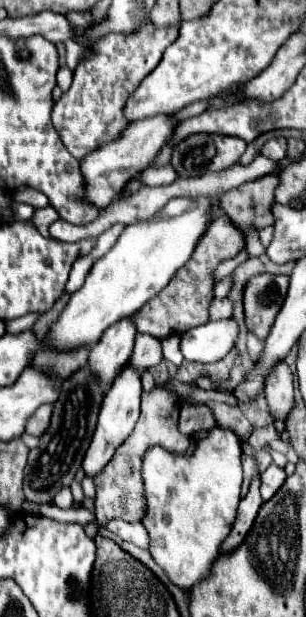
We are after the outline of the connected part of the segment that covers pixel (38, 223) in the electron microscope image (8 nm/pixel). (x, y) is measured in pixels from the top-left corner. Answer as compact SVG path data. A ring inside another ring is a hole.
M51 205L45 207L45 209L35 209L35 213L33 213L33 225L35 225L41 233L49 233L47 227L49 227L49 223L53 221L53 217L59 217L59 215L55 213L55 209L53 209Z

